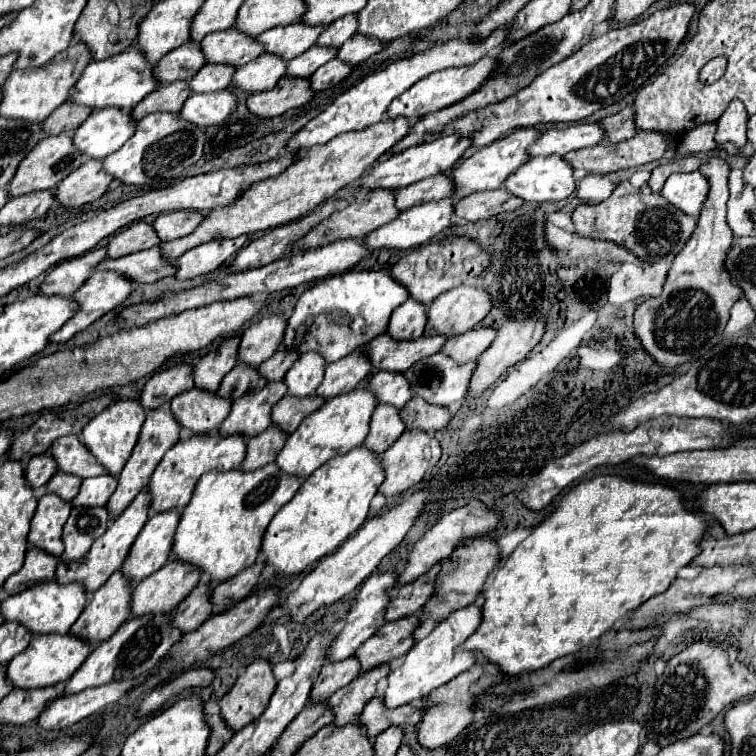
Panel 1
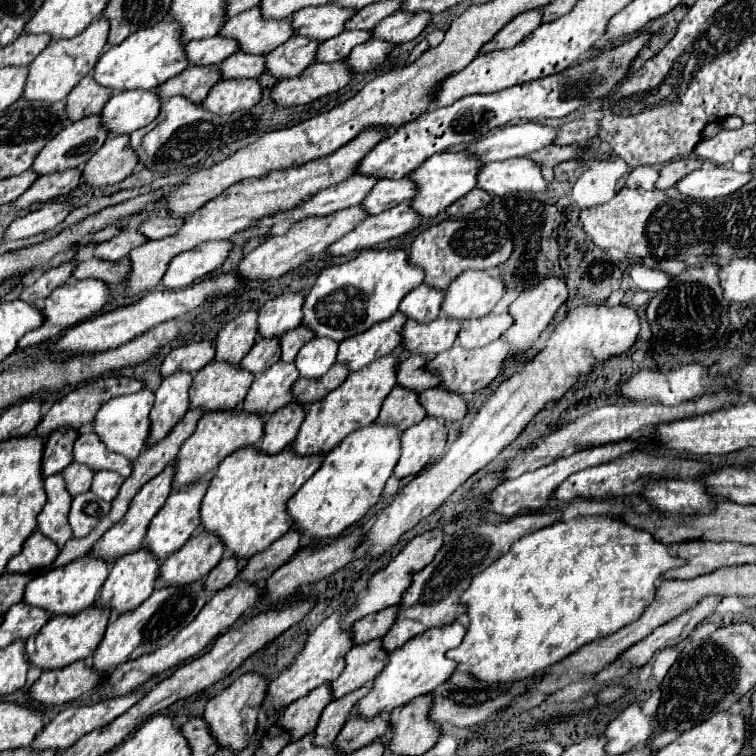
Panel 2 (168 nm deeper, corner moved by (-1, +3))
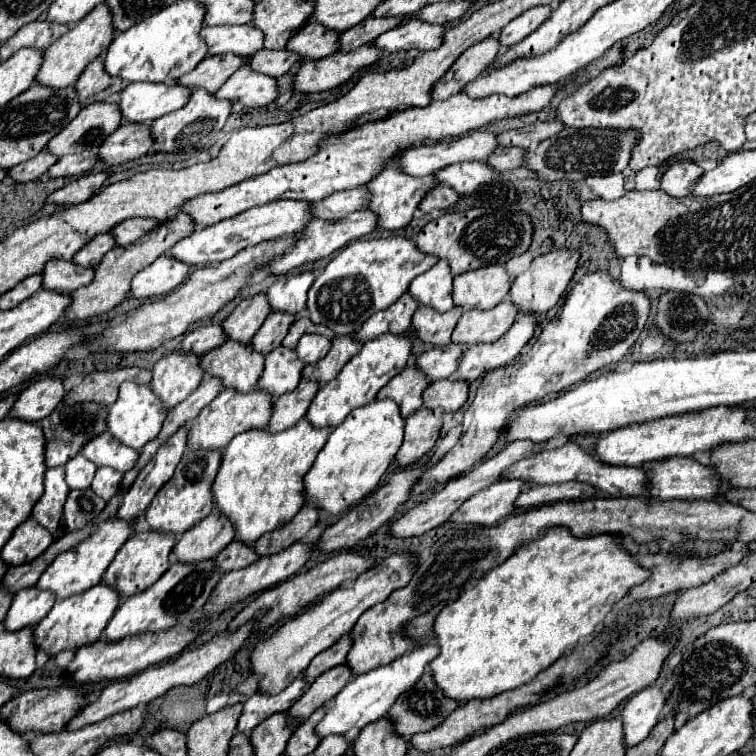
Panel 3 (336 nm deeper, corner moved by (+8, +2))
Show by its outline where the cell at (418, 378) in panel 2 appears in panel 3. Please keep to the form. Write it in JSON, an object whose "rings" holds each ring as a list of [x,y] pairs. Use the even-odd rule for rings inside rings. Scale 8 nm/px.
{"rings":[[[449,343],[445,347],[433,347],[431,351],[425,351],[421,357],[417,357],[415,365],[433,381],[447,379],[457,371],[457,361],[461,359],[461,353],[465,351],[465,345]]]}

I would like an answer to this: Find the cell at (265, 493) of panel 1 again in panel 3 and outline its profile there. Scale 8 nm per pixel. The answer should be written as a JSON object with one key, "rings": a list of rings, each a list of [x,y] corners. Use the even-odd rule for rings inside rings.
{"rings":[[[303,417],[283,433],[249,429],[233,437],[223,453],[223,463],[213,483],[213,495],[217,509],[235,525],[237,539],[255,543],[267,531],[273,531],[295,517],[305,505],[303,477],[323,449],[327,435],[329,429],[313,429]]]}

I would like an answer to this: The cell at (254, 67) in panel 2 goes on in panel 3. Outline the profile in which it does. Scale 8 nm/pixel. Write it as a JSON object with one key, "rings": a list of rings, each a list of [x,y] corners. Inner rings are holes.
{"rings":[[[261,49],[259,53],[253,53],[249,57],[249,65],[253,69],[257,69],[257,71],[261,71],[265,75],[271,75],[271,77],[285,75],[299,61],[301,61],[301,57],[297,53],[293,53],[293,51],[287,51],[287,49],[281,49],[281,51]]]}

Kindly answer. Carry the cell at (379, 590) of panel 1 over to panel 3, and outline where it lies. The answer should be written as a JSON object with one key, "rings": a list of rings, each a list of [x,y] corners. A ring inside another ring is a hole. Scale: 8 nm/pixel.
{"rings":[[[297,677],[289,687],[285,687],[277,695],[267,695],[267,693],[255,693],[247,699],[243,705],[243,713],[239,717],[237,731],[239,733],[251,733],[261,721],[271,717],[273,713],[283,713],[289,709],[291,703],[295,703],[305,691],[309,689],[307,681],[303,677]]]}

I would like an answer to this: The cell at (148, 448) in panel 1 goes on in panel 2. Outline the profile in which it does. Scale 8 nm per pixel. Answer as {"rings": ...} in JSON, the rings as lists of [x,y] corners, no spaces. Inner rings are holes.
{"rings":[[[176,372],[162,380],[156,390],[156,402],[150,412],[150,436],[146,446],[154,446],[164,440],[172,428],[182,420],[188,410],[188,388],[192,384],[192,374]]]}

